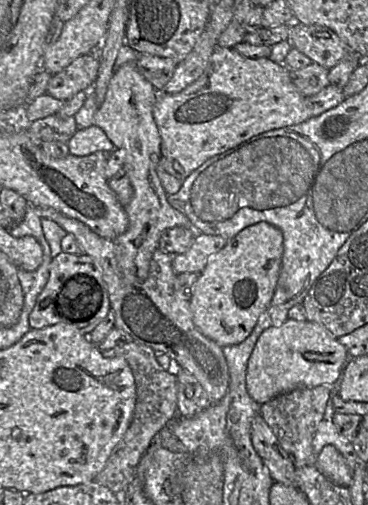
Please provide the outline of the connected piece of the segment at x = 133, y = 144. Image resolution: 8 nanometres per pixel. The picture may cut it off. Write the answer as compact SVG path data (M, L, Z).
M134 62L120 66L112 76L105 99L94 117L94 126L101 128L115 149L125 151L124 168L133 187L133 197L125 207L129 218L127 230L114 240L116 256L125 283L138 285L149 274L154 252L159 249L162 233L172 227L193 230L186 215L174 209L168 202L157 175L157 165L162 157L161 137L153 116L158 91L138 71Z

